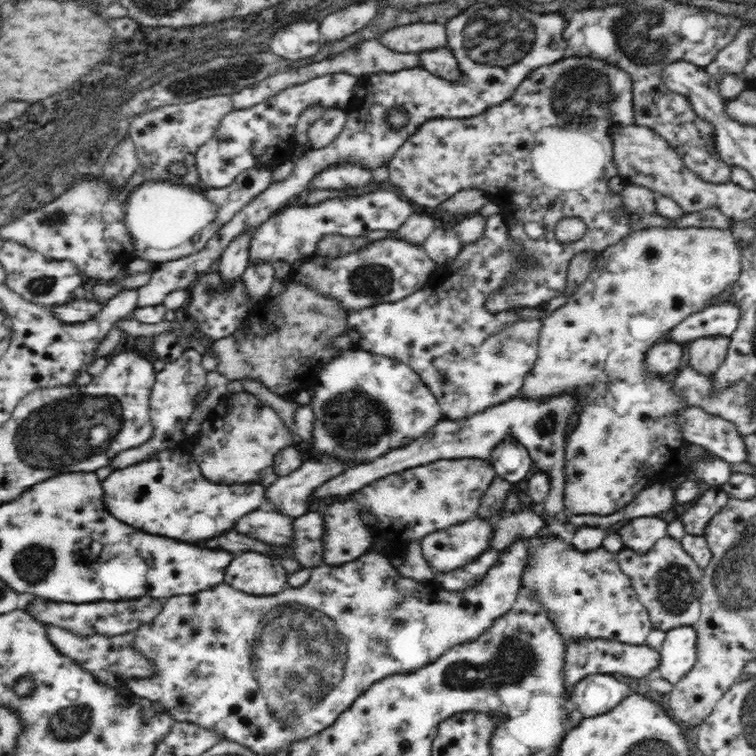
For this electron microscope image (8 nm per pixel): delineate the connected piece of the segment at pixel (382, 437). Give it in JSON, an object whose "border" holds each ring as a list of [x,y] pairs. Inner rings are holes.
{"border":[[[350,348],[332,359],[317,376],[316,388],[311,396],[314,413],[312,450],[314,454],[340,458],[340,461],[372,463],[396,448],[408,447],[410,442],[430,431],[442,420],[439,401],[423,380],[406,364],[372,352]]]}

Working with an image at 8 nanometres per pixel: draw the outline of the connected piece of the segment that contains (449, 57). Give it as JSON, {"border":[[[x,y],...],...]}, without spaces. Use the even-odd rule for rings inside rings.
{"border":[[[448,47],[423,50],[417,53],[420,59],[419,67],[428,69],[428,72],[440,76],[448,81],[459,81],[465,75],[458,66],[458,61]]]}

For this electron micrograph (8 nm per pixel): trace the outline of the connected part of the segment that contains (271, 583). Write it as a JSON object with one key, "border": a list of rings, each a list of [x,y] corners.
{"border":[[[242,551],[226,569],[225,584],[249,595],[275,595],[288,587],[288,573],[276,556]]]}

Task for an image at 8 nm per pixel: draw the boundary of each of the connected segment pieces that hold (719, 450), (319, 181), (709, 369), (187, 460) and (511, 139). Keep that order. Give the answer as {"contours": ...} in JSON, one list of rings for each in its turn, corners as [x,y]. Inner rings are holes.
{"contours":[[[[700,407],[678,410],[678,427],[690,444],[703,447],[707,452],[729,464],[749,462],[749,455],[736,425],[721,416],[708,414]]],[[[342,163],[339,166],[332,166],[320,171],[312,180],[311,188],[342,190],[342,188],[358,188],[372,180],[372,170],[360,166],[358,163]]],[[[716,335],[700,337],[688,343],[688,366],[712,376],[724,362],[730,344],[730,337]]],[[[188,449],[156,452],[144,462],[113,470],[101,485],[106,509],[124,524],[193,544],[232,531],[239,518],[266,503],[262,483],[221,485],[207,480]]],[[[568,55],[554,64],[532,70],[516,88],[514,96],[496,107],[488,108],[488,111],[482,114],[467,119],[433,119],[420,125],[419,130],[408,138],[390,159],[387,164],[390,182],[402,190],[402,198],[420,206],[434,208],[464,189],[480,189],[489,201],[500,205],[500,214],[508,225],[508,232],[515,240],[524,244],[526,255],[538,260],[534,267],[520,267],[518,278],[514,279],[511,286],[494,292],[488,298],[486,307],[490,312],[504,312],[512,305],[538,306],[542,302],[548,302],[550,298],[554,300],[564,293],[568,264],[575,254],[584,251],[599,254],[617,244],[632,231],[630,220],[626,212],[622,211],[624,204],[620,195],[613,193],[608,186],[610,178],[619,176],[618,167],[614,163],[614,143],[608,128],[635,124],[632,116],[633,93],[630,87],[629,74],[621,68],[590,57]],[[554,126],[558,128],[552,140],[556,140],[560,148],[544,148],[544,144],[536,148],[536,134],[542,128]],[[572,148],[590,150],[580,150],[580,154],[574,156],[576,152],[572,152]],[[570,217],[581,218],[587,224],[586,234],[576,242],[558,242],[555,238],[557,222]],[[528,222],[538,222],[544,228],[540,239],[528,238],[524,231]]]]}

